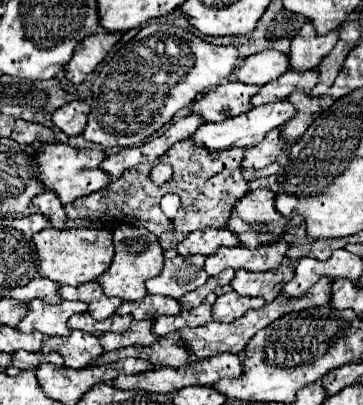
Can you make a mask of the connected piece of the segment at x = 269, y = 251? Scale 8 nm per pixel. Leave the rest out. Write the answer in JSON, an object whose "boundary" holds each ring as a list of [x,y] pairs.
{"boundary":[[[271,243],[261,245],[257,249],[243,249],[243,247],[221,247],[213,255],[205,259],[205,273],[209,277],[215,277],[223,269],[231,267],[235,271],[247,269],[247,271],[273,271],[277,269],[287,253],[287,243]]]}

